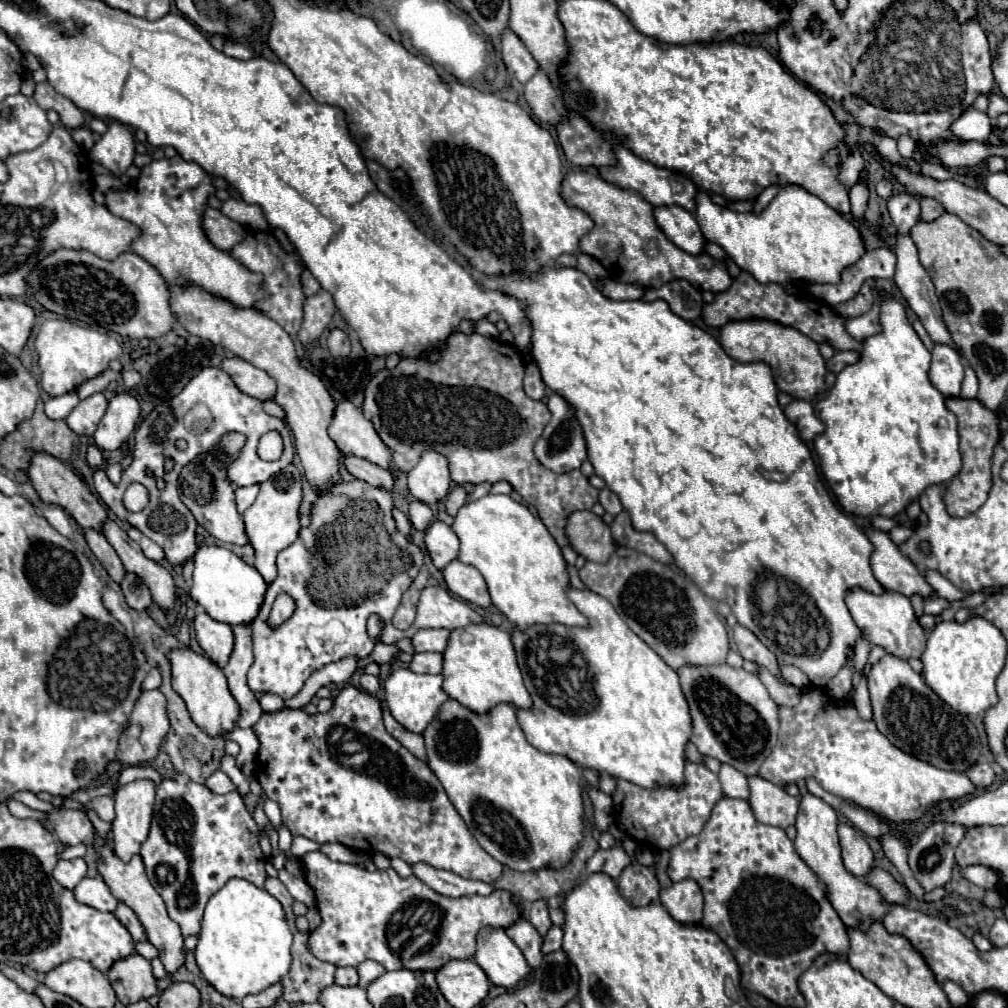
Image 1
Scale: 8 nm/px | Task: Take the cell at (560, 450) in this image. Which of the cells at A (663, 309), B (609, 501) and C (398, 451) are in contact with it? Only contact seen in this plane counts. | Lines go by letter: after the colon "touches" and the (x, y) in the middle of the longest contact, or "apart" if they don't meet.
A: touches (576, 419)
B: apart
C: touches (536, 441)

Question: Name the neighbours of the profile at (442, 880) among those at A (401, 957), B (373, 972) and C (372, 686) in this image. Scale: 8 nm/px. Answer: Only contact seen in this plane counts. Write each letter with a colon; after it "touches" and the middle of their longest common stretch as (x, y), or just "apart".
A: touches (447, 895)
B: apart
C: apart

